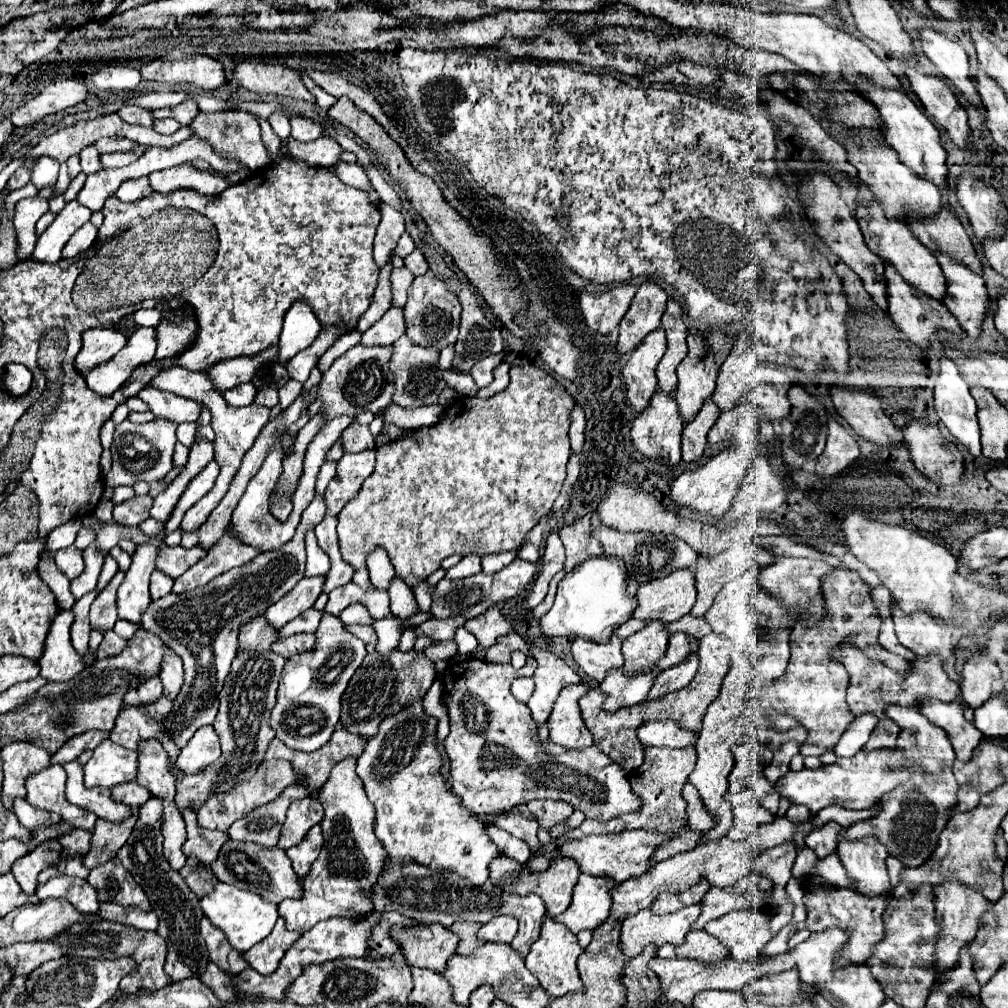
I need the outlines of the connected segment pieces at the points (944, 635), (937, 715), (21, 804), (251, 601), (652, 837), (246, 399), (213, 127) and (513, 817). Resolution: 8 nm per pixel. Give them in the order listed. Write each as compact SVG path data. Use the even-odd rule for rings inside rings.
M892 606L892 620L902 646L910 648L918 656L938 654L948 678L954 682L960 680L954 656L954 648L960 636L964 636L960 628L944 628L944 624L936 624L926 612L906 614L896 606Z
M926 700L922 702L920 712L938 728L942 728L952 742L952 748L956 752L956 758L960 762L968 762L972 758L972 752L982 742L980 730L974 728L964 716L962 706L958 702L944 704L940 700Z
M16 800L14 804L14 814L18 816L20 824L26 828L42 828L42 826L54 826L60 822L60 816L52 812L40 812L38 808L32 808L26 800Z
M296 534L282 548L262 552L256 560L224 572L194 592L178 596L168 594L164 600L156 600L148 606L142 626L156 632L156 636L160 636L184 662L184 688L164 722L166 736L172 738L178 748L184 748L198 728L214 722L218 714L218 692L230 672L230 662L238 652L240 628L248 620L262 616L272 600L276 602L286 590L292 590L294 584L304 578L304 564L304 544Z
M628 830L620 834L604 834L604 836L582 836L576 842L566 842L562 846L562 854L576 860L580 870L590 876L608 876L616 884L642 876L652 868L654 850L670 840L670 834L660 832L644 832L644 830Z
M246 382L246 384L238 384L238 386L230 388L230 390L226 390L224 396L232 406L248 406L248 404L254 402L256 392L258 392L256 386L252 382Z
M228 110L228 112L214 112L214 114L200 112L190 126L196 138L208 142L212 150L226 160L248 166L250 170L258 170L264 164L268 164L268 152L264 152L264 144L260 140L260 126L254 122L254 116L248 112L244 114L244 110Z
M502 814L502 816L496 816L492 820L492 824L502 828L502 830L506 830L508 834L524 840L532 854L536 854L540 850L540 840L536 838L536 832L538 832L536 820L524 818L520 814Z

